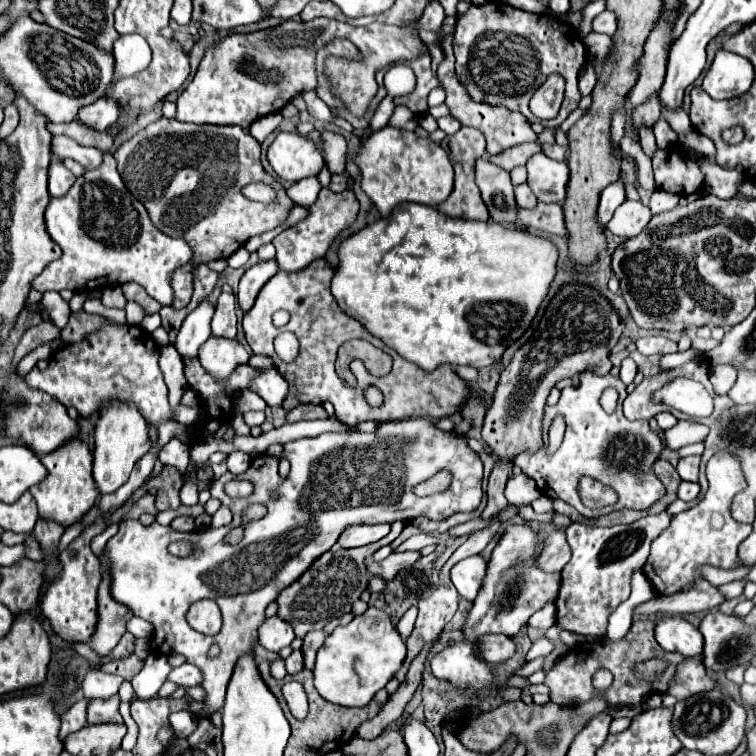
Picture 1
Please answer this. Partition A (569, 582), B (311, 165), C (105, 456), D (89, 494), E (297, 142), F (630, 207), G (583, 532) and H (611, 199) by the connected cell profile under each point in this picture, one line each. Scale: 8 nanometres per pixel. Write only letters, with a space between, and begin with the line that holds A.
A G
B E
C
D
F
H

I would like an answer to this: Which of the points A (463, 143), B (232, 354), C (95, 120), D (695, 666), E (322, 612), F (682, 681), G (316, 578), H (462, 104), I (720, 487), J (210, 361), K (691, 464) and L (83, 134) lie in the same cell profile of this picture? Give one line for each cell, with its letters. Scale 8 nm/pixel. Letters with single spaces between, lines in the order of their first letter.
A
B J
C
D F
E G
H
I
K
L

